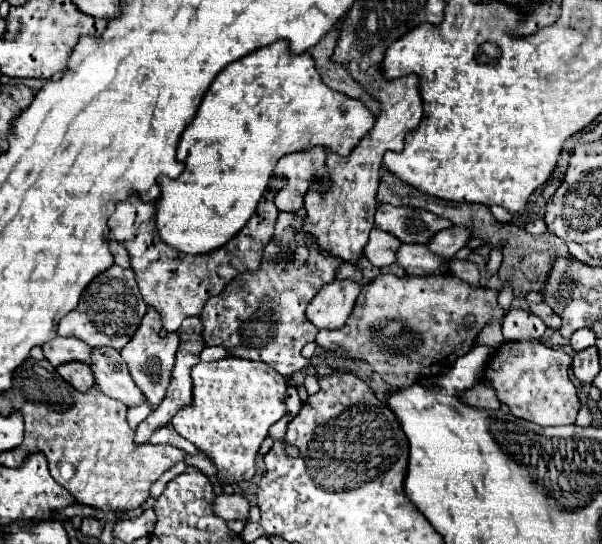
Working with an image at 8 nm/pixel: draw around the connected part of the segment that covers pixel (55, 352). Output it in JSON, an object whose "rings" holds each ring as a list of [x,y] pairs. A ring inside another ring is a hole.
{"rings":[[[53,338],[41,346],[45,358],[57,368],[65,362],[87,362],[91,358],[91,348],[77,338]]]}

